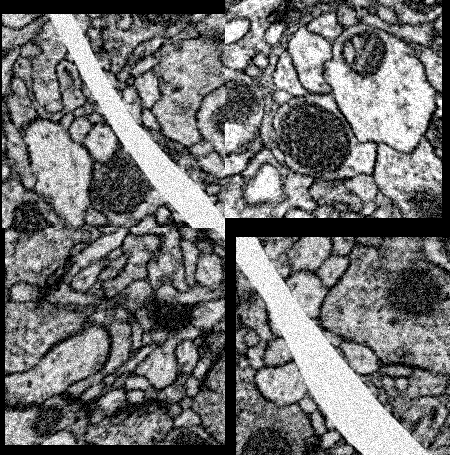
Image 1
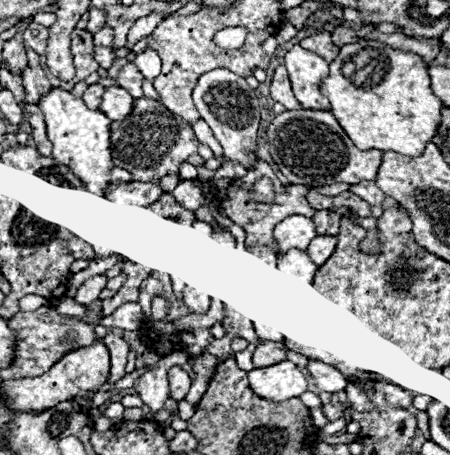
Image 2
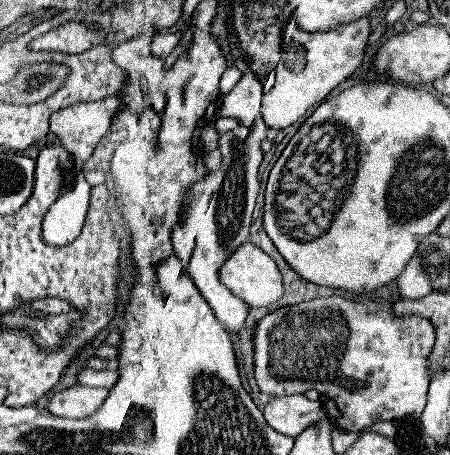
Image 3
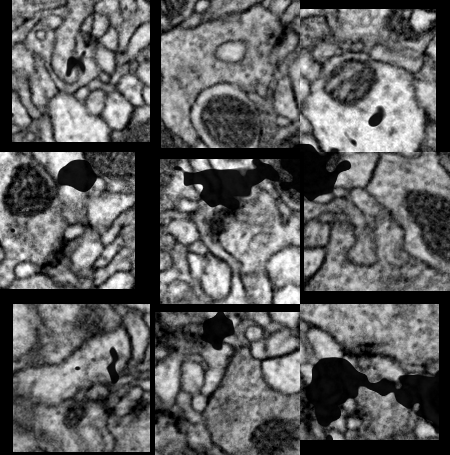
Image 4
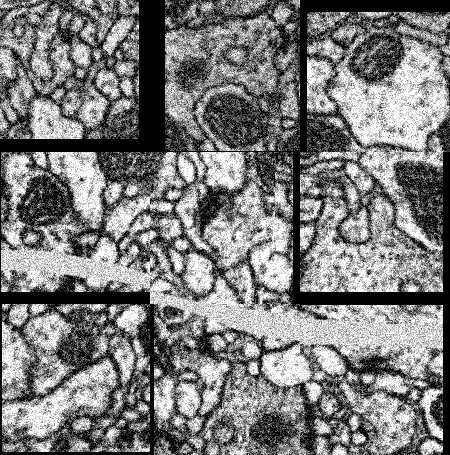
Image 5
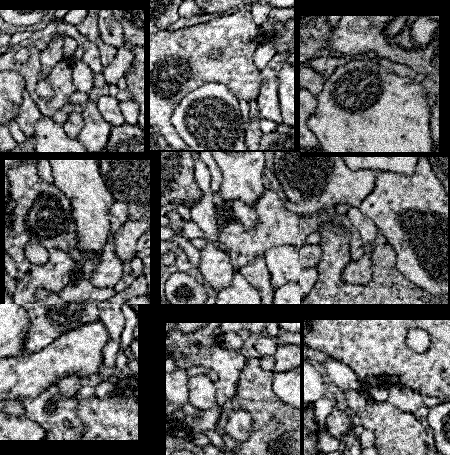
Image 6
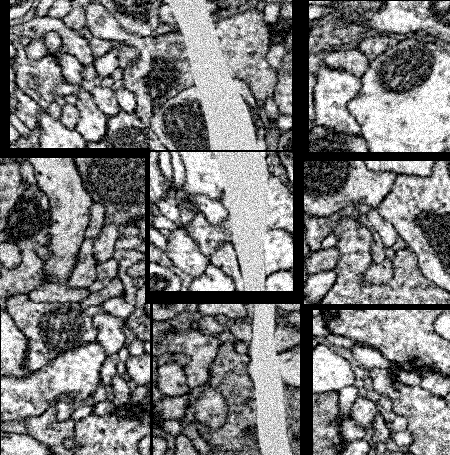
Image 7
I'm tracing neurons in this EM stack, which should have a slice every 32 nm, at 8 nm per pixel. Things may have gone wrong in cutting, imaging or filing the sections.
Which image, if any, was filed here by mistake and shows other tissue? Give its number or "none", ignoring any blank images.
3

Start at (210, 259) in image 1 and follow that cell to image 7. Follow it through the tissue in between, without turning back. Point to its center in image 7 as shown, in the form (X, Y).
(183, 249)

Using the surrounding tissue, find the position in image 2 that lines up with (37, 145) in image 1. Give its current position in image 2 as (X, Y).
(51, 112)

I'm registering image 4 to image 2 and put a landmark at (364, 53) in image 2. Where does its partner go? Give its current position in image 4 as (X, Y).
(347, 65)

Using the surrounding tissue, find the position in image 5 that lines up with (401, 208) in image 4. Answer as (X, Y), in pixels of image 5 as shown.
(393, 181)

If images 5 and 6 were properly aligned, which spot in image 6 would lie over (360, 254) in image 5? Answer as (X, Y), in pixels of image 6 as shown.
(363, 295)

